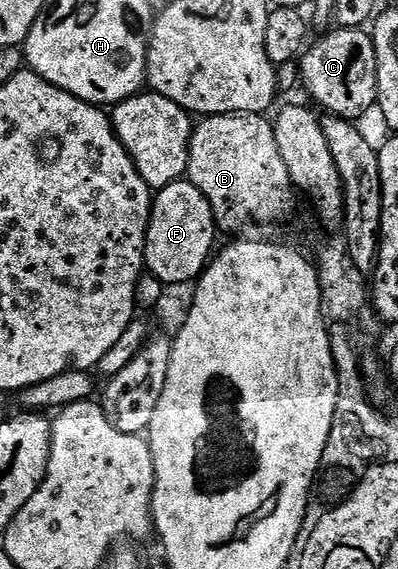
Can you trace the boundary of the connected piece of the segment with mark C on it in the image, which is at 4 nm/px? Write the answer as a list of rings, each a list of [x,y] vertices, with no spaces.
[[[334,28],[335,31],[331,32],[329,35],[321,38],[316,44],[315,42],[304,52],[303,56],[300,58],[300,82],[302,86],[306,87],[308,93],[321,105],[327,109],[326,112],[338,116],[345,120],[359,121],[363,115],[367,114],[371,109],[374,110],[376,103],[378,102],[379,95],[379,60],[377,59],[376,45],[374,38],[362,28]]]

